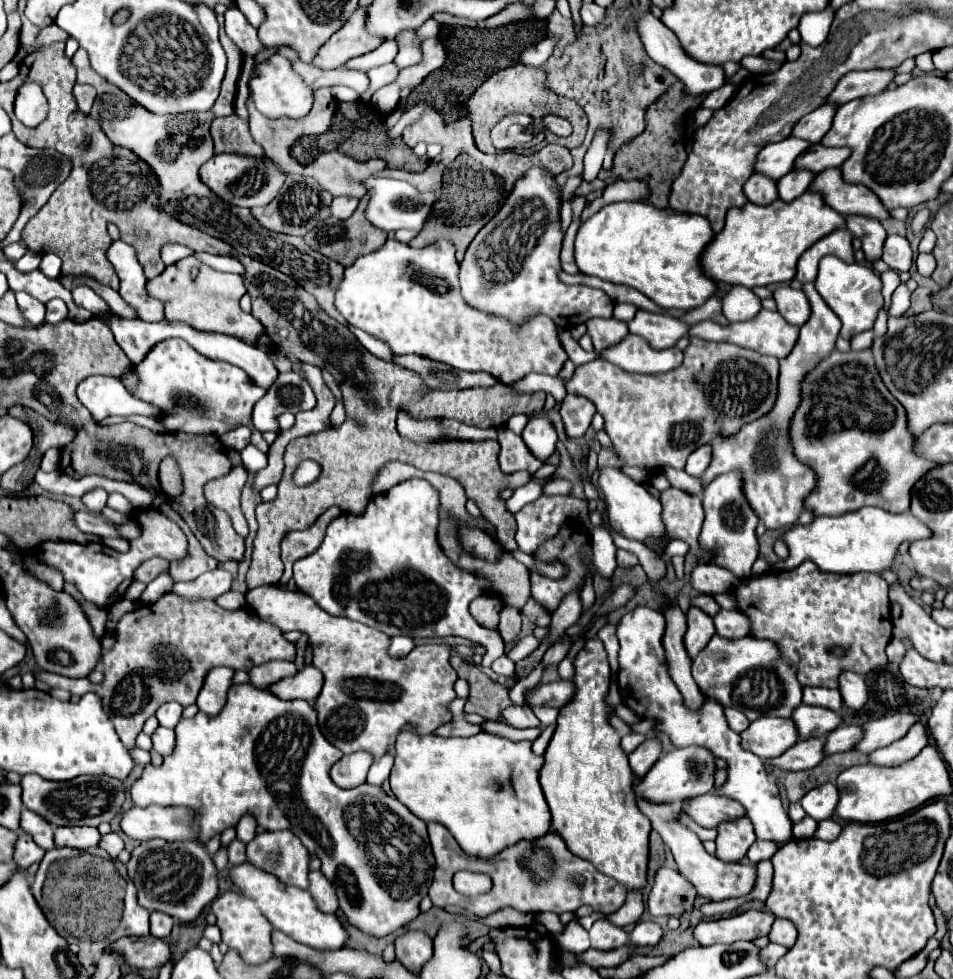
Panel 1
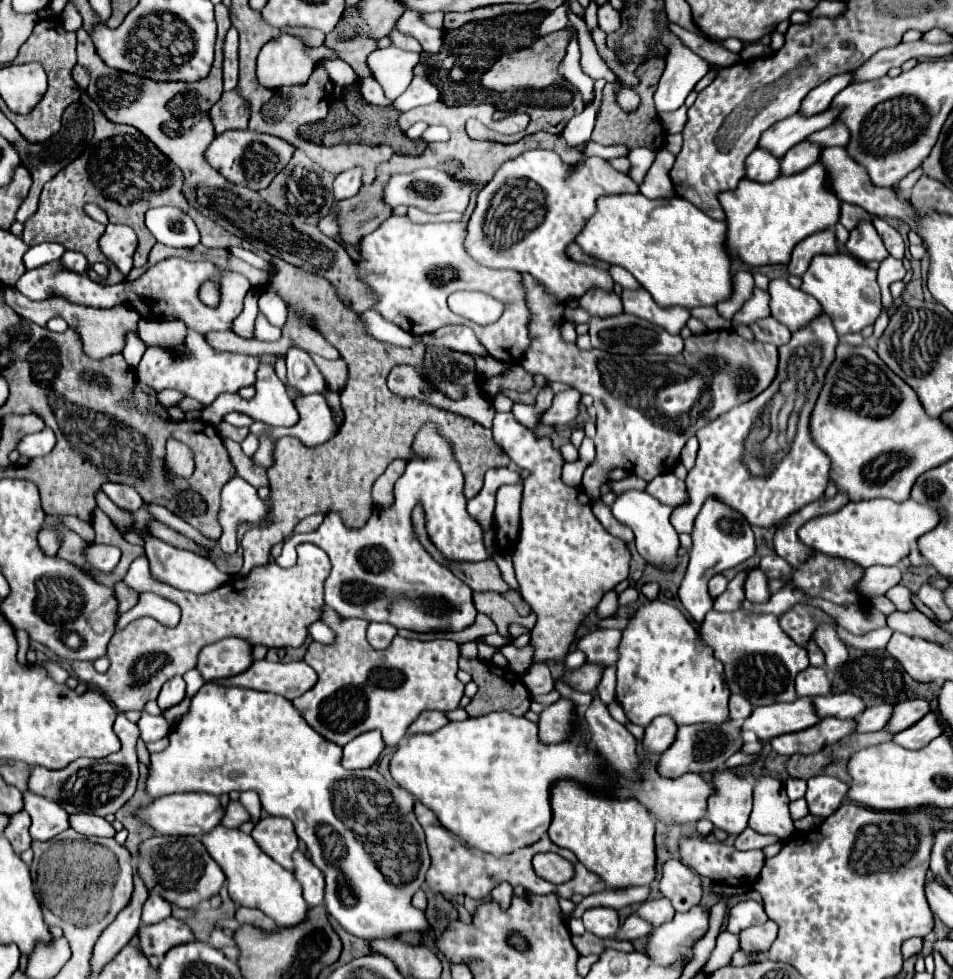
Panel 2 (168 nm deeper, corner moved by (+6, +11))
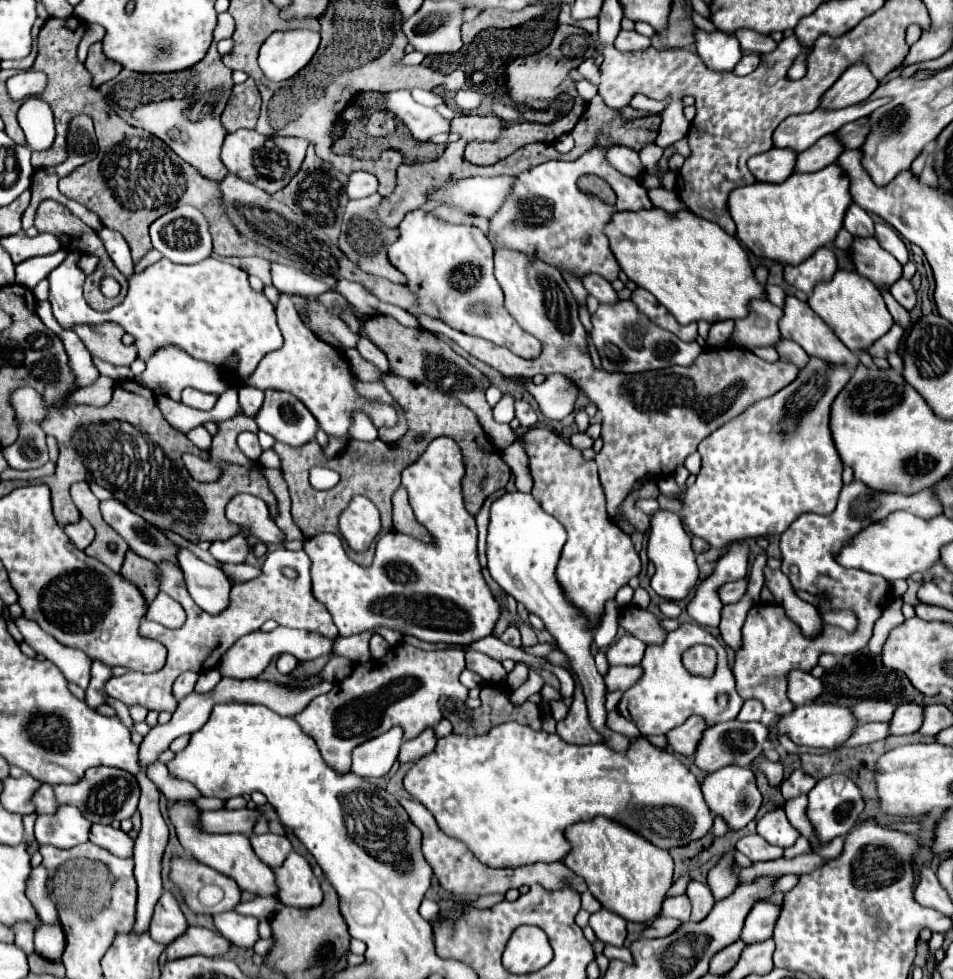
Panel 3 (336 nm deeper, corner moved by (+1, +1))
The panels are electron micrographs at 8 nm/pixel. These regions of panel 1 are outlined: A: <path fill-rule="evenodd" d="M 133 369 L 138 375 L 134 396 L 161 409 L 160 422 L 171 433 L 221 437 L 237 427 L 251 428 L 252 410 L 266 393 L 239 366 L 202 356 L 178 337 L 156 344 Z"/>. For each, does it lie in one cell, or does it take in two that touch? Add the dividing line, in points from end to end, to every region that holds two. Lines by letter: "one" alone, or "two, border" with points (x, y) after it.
A: one

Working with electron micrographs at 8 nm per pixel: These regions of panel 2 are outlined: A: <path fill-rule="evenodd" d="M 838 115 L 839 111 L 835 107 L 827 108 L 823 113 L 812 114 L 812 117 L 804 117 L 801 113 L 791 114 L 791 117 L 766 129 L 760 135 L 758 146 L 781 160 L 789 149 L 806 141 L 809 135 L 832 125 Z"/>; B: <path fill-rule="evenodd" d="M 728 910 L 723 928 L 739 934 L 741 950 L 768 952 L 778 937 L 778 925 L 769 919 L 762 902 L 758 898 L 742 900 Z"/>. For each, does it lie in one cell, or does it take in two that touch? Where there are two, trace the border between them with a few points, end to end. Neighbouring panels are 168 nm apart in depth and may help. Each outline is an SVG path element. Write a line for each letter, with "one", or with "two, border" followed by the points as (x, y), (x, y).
A: one
B: two, border (769, 919), (763, 924), (751, 925), (739, 934)

